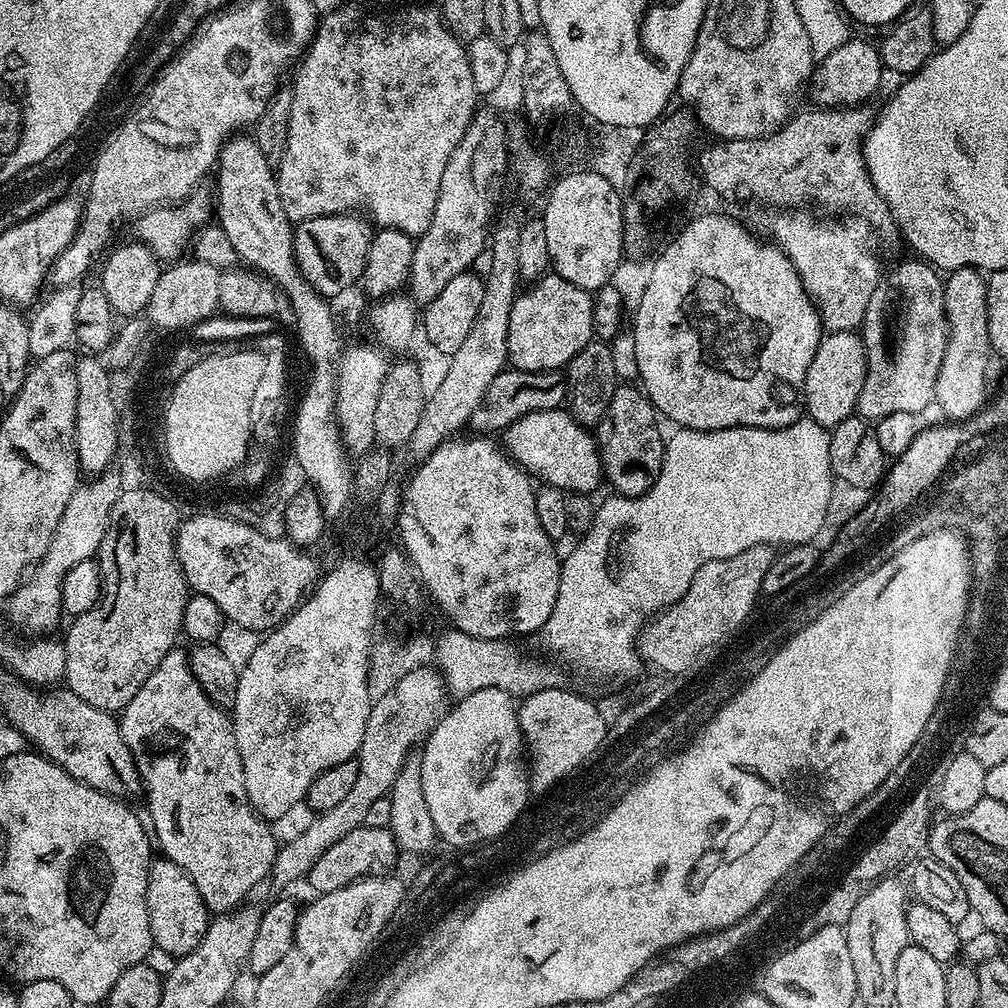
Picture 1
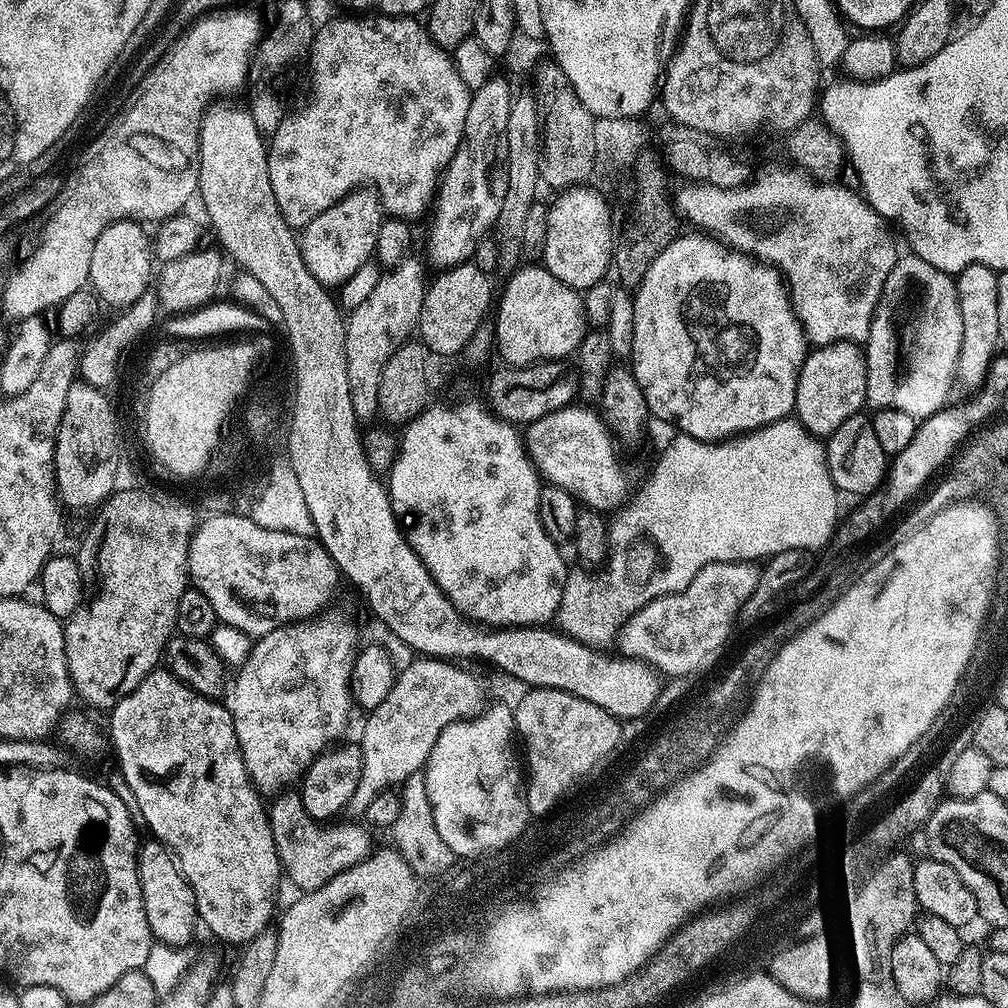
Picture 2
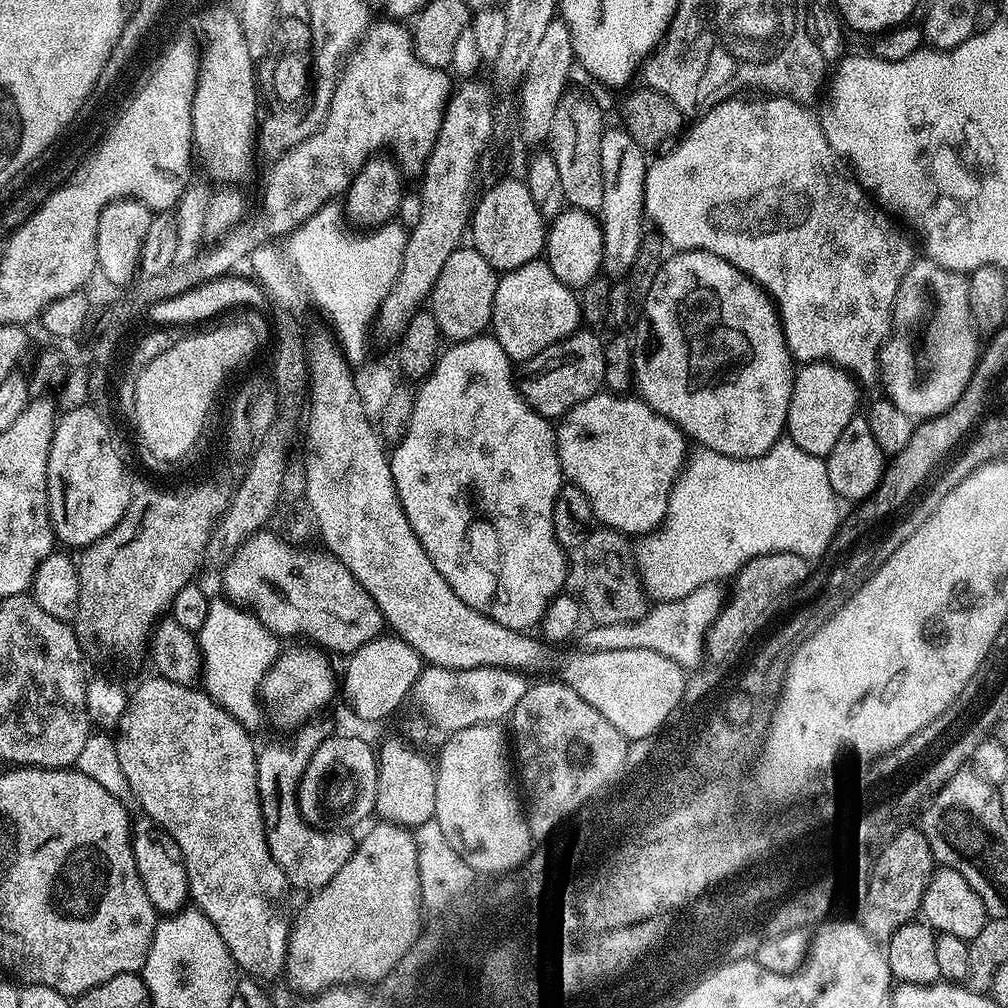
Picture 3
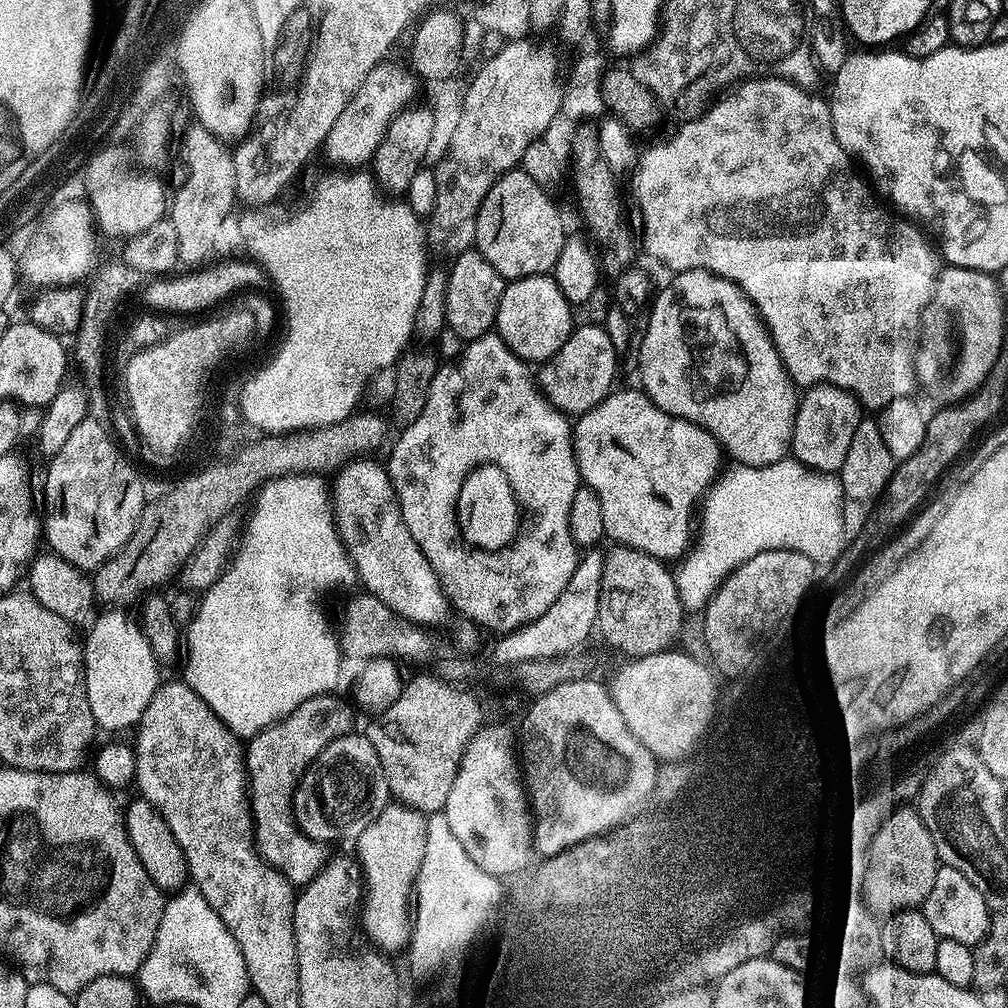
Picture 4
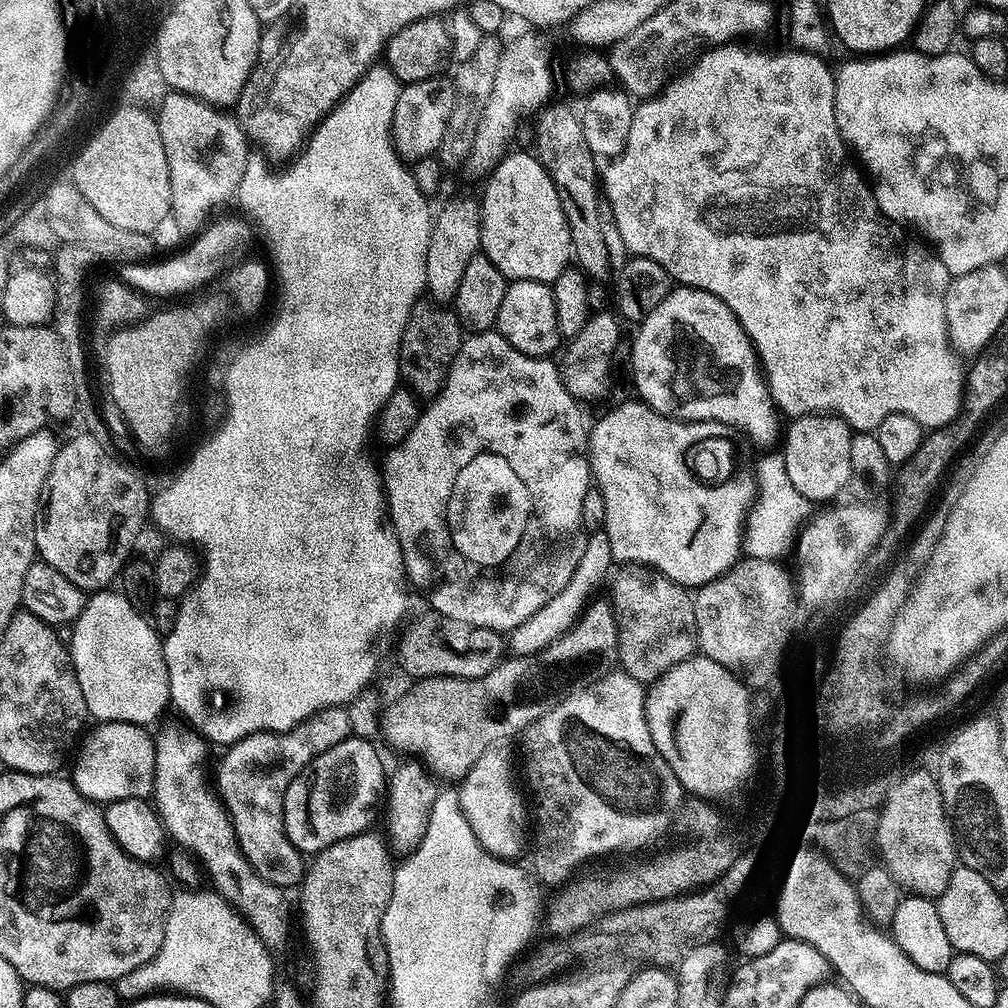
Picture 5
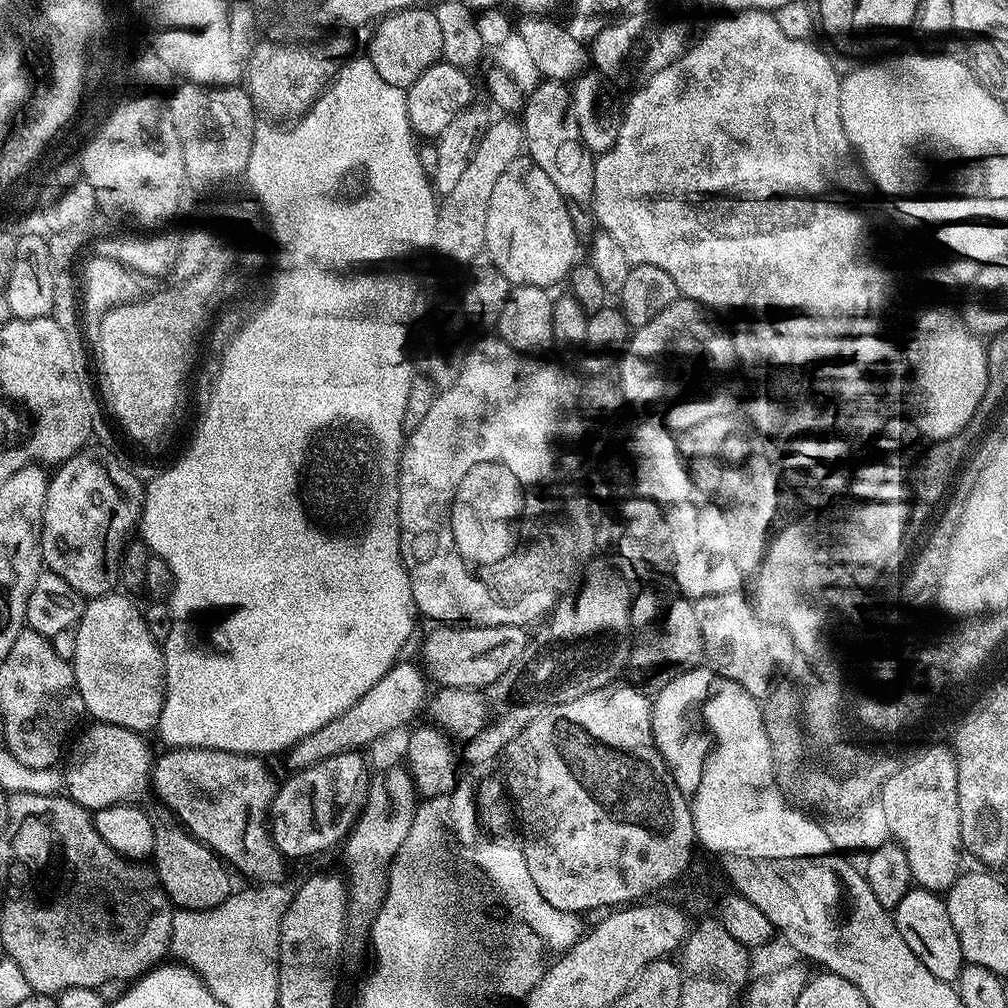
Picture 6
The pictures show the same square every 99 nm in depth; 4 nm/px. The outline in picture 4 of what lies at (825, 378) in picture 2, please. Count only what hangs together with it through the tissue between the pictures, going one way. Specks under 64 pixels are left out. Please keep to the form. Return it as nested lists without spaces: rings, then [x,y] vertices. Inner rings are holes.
[[[832,384],[813,385],[799,397],[794,430],[792,431],[791,455],[805,469],[817,474],[839,473],[842,462],[846,462],[846,450],[858,430],[862,412],[855,396]]]

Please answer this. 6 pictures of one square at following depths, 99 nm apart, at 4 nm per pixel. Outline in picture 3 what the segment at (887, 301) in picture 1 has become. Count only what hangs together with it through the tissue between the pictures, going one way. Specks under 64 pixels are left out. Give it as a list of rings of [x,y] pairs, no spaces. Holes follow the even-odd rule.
[[[927,258],[917,259],[902,278],[896,305],[892,307],[892,331],[880,348],[878,384],[884,387],[883,395],[894,406],[898,406],[902,414],[911,416],[916,422],[950,410],[972,381],[972,372],[982,349],[979,343],[976,345],[976,336],[978,329],[972,322],[972,312],[968,308],[967,279],[958,272],[945,272]],[[916,340],[936,340],[936,348],[924,348],[920,352]]]

